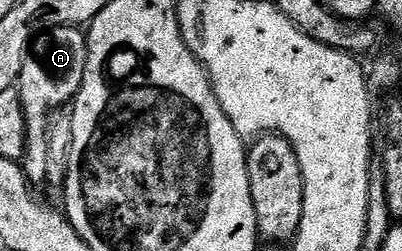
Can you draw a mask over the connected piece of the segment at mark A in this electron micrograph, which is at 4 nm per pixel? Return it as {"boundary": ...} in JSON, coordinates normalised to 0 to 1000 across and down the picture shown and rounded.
{"boundary":[[[142,100],[95,135],[82,167],[82,223],[57,259],[42,327],[67,506],[67,586],[52,653],[57,693],[80,741],[104,741],[117,717],[122,681],[117,522],[127,506],[129,454],[184,406],[211,315],[214,247],[216,135],[204,112],[184,100]]]}

